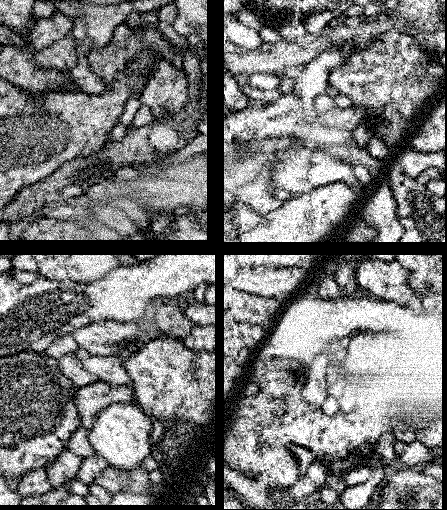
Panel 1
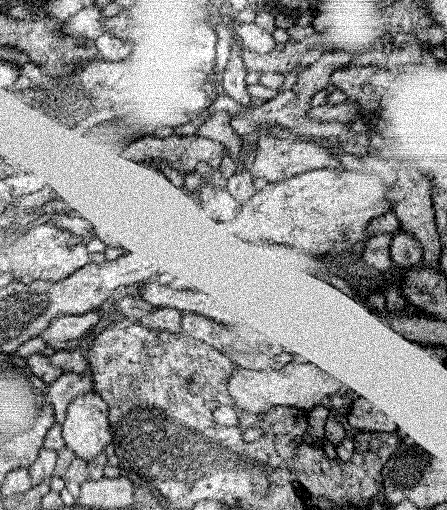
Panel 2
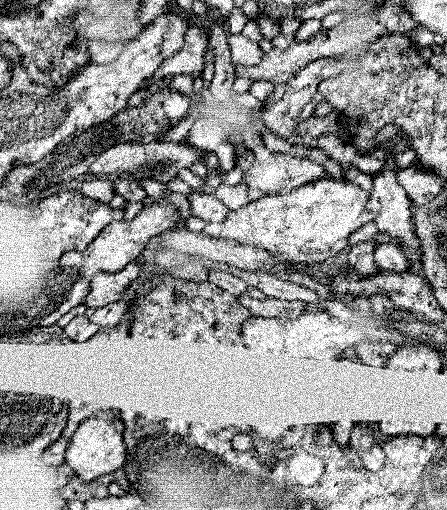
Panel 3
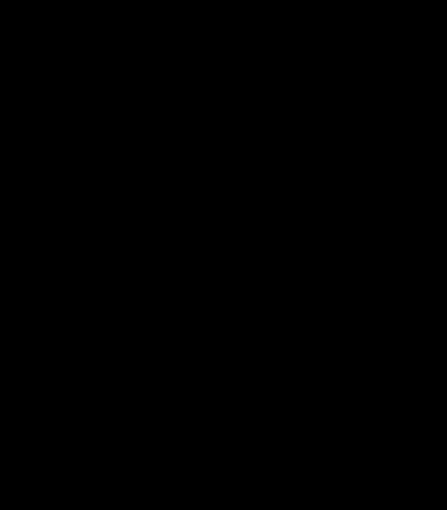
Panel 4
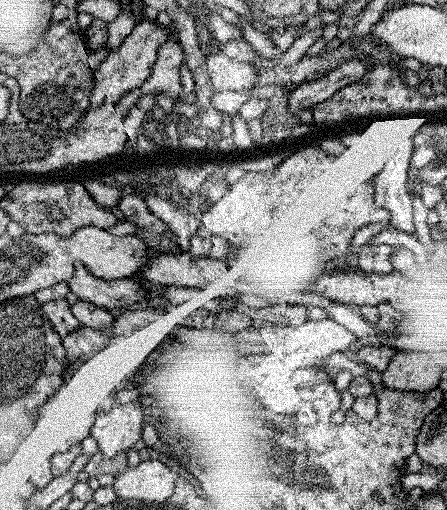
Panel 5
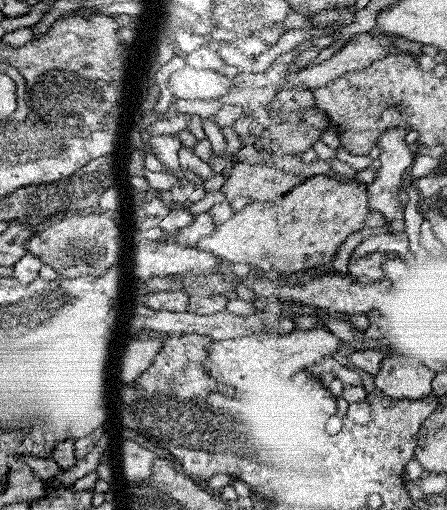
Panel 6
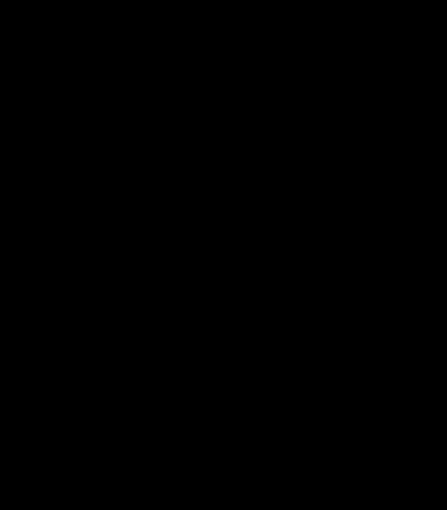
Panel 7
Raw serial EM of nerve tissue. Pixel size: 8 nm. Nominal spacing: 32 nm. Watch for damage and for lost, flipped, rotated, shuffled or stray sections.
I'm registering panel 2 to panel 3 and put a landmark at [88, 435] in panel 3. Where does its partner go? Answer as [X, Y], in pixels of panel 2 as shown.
[78, 419]

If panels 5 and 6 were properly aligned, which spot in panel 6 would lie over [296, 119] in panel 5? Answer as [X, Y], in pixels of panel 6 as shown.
[294, 105]

